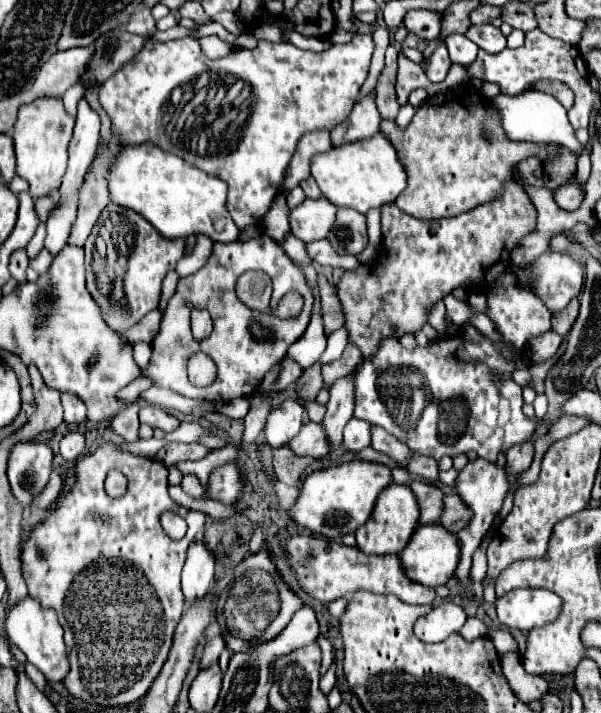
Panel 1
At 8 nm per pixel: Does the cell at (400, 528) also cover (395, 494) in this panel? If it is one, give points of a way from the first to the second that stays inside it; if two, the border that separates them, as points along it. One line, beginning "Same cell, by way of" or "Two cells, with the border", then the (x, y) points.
Same cell, by way of (394, 511)

